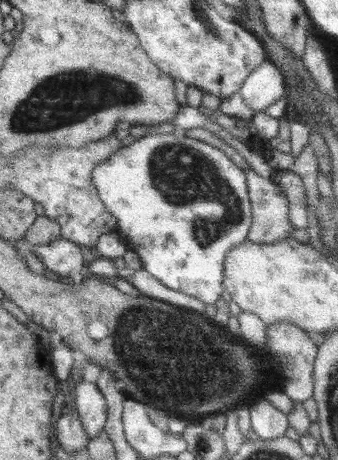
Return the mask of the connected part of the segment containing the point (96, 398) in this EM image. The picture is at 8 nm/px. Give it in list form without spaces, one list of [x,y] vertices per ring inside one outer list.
[[[80,381],[76,387],[77,411],[81,414],[89,437],[95,439],[107,427],[109,402],[98,383]]]

